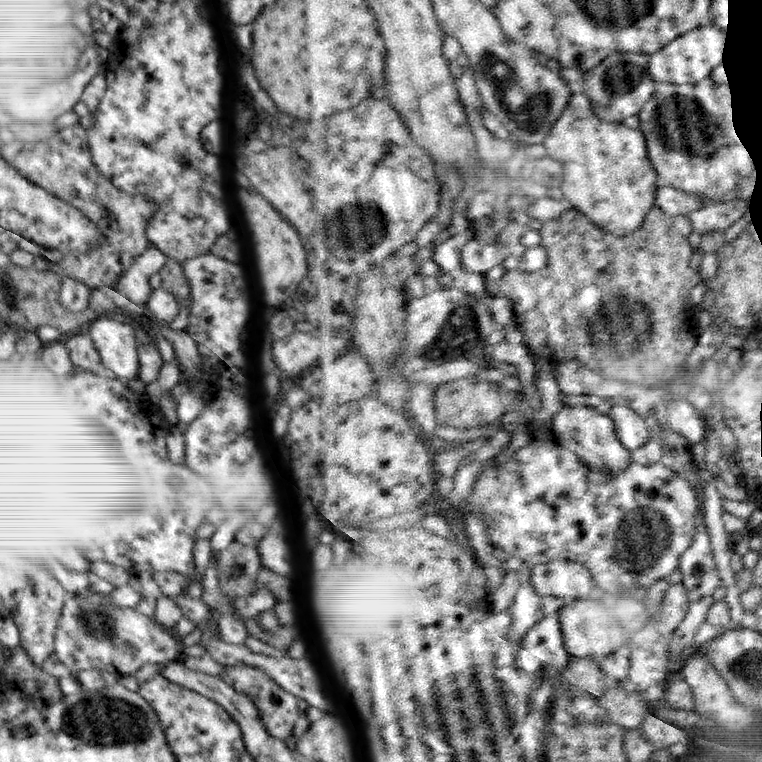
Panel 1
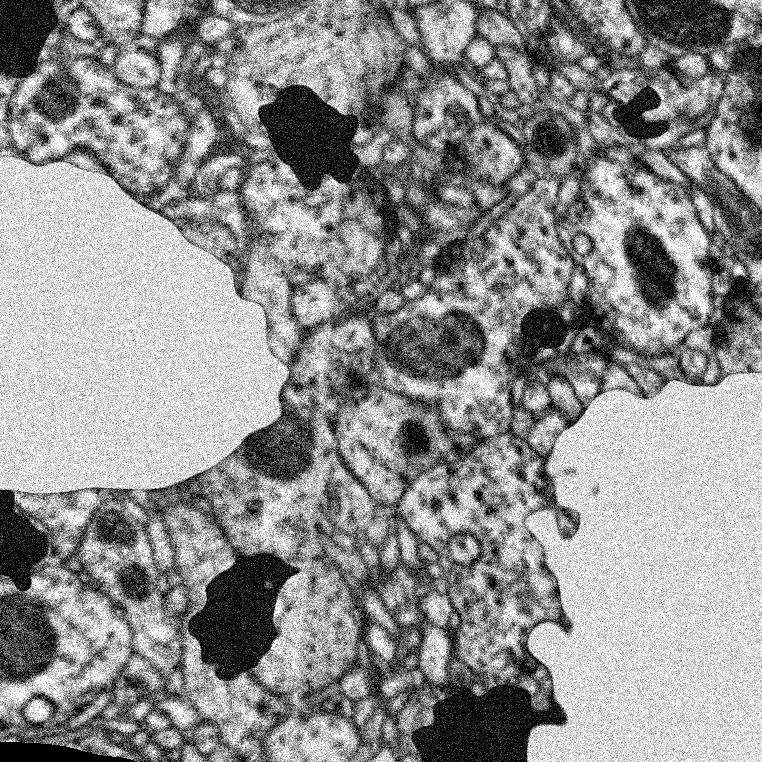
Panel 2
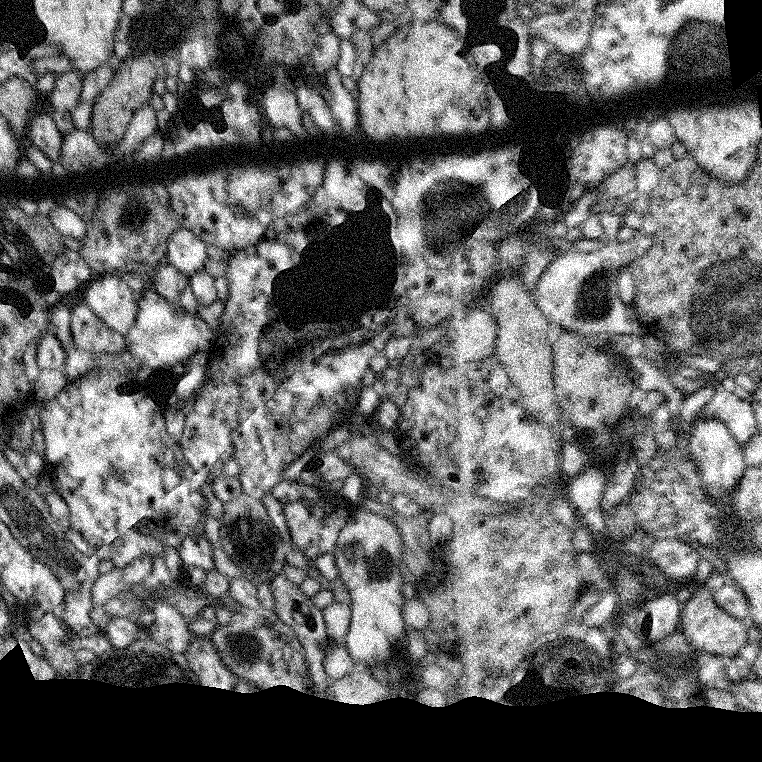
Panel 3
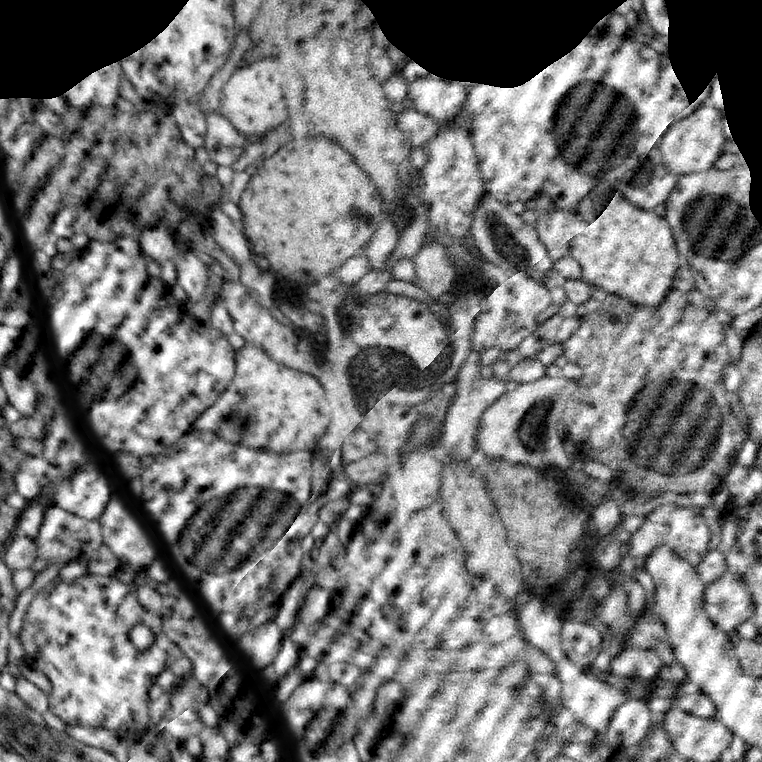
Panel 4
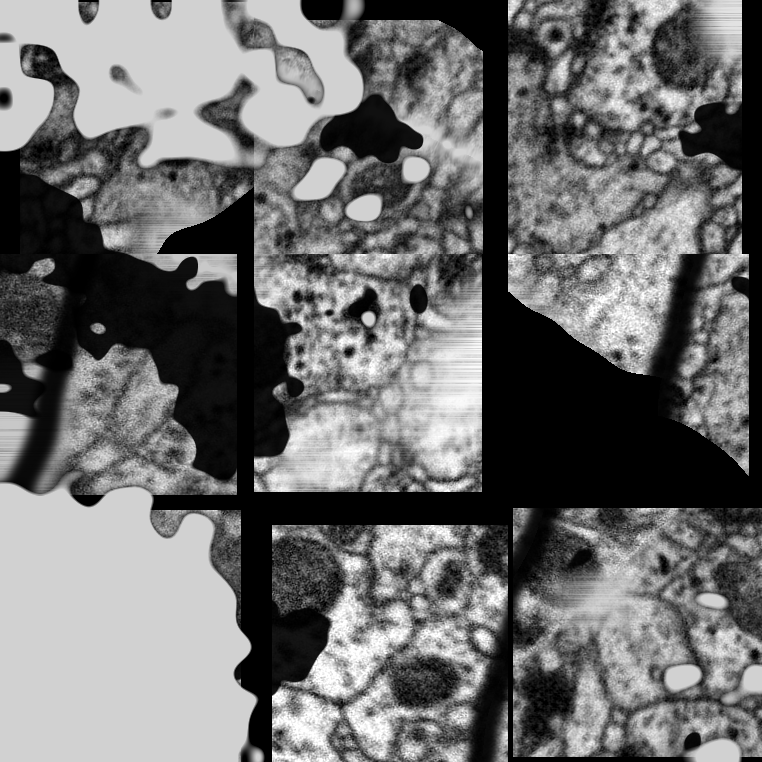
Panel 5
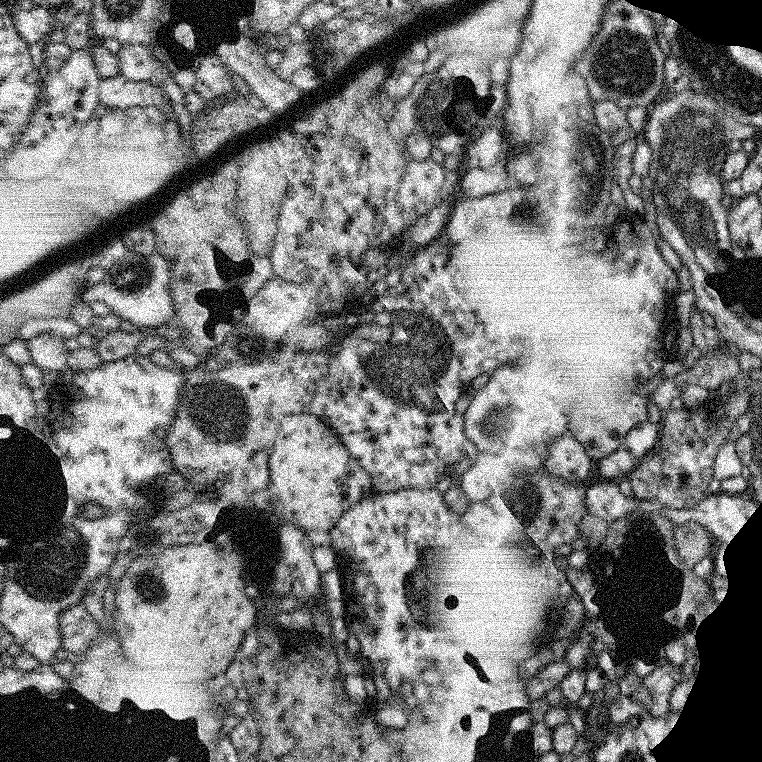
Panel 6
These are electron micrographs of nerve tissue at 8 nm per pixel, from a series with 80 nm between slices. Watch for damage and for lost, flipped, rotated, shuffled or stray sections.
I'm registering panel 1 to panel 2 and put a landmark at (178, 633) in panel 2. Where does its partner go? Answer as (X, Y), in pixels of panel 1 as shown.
(438, 23)

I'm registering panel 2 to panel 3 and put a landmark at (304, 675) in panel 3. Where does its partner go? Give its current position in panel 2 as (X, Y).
(521, 4)

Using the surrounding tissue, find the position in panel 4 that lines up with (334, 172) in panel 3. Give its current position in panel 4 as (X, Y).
(254, 365)

